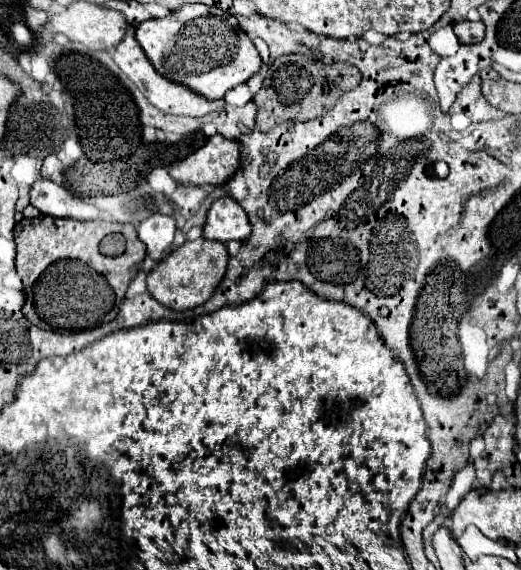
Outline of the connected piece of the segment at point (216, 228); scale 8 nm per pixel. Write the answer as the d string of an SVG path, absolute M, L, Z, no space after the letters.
M226 196L212 204L204 226L204 238L218 240L224 244L230 240L244 242L250 236L250 232L252 228L248 222L248 214L236 200Z

